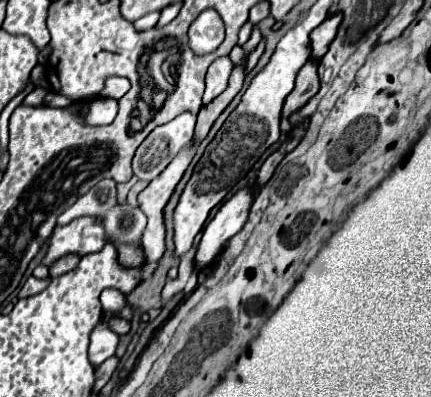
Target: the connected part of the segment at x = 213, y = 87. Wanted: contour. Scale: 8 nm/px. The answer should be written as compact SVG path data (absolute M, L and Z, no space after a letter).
M228 57L216 59L208 73L206 73L206 91L204 91L204 103L210 103L214 97L218 97L226 85L228 85L228 75L232 71L232 61Z

